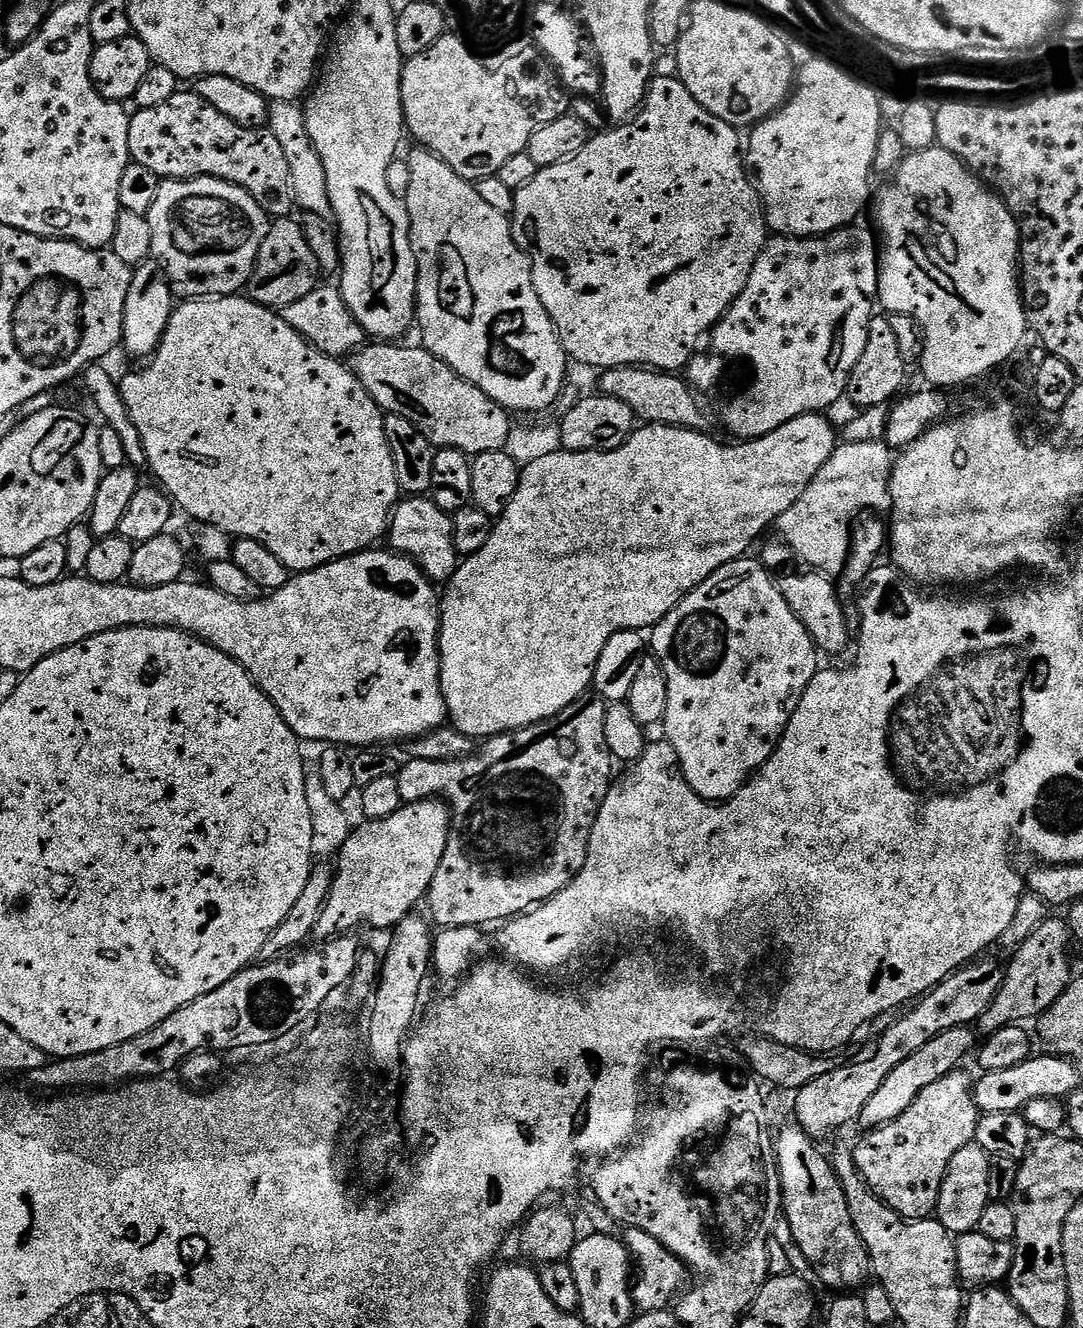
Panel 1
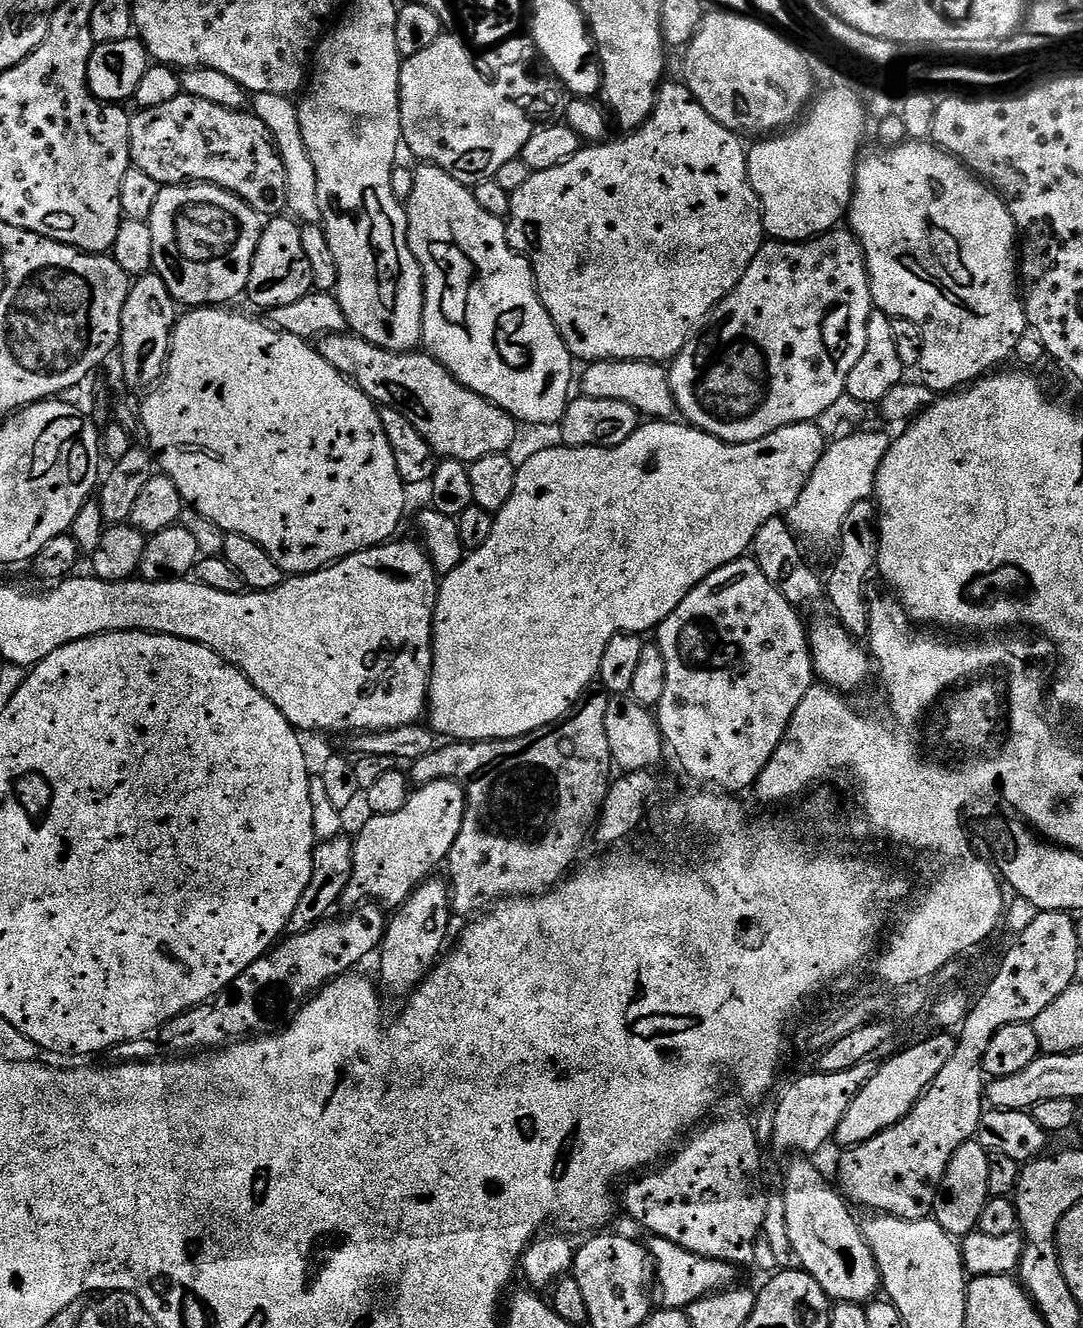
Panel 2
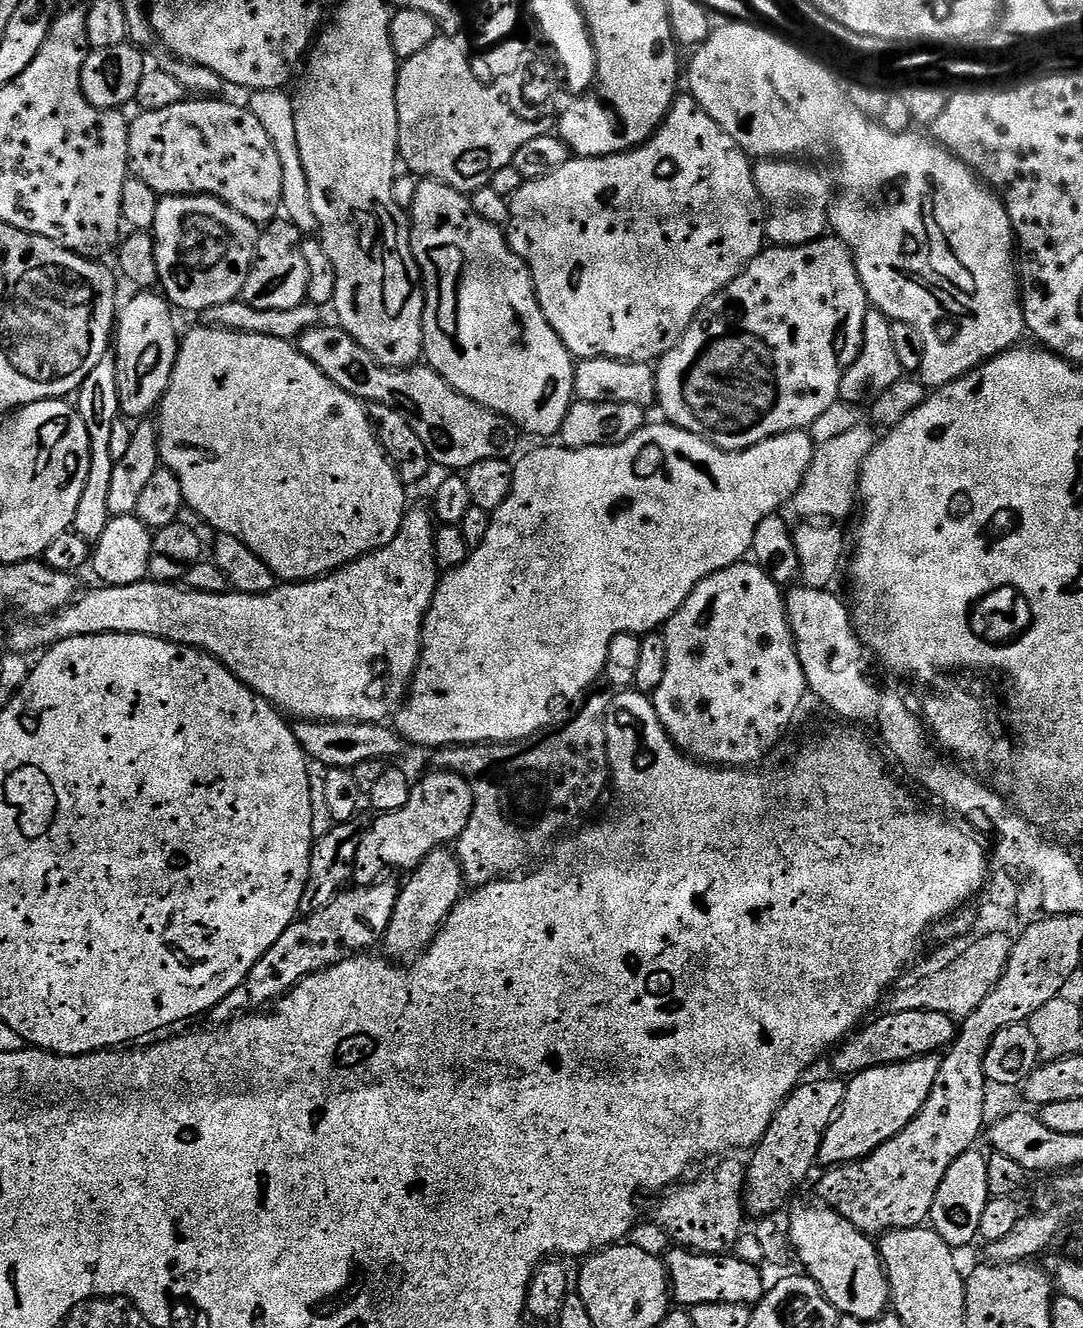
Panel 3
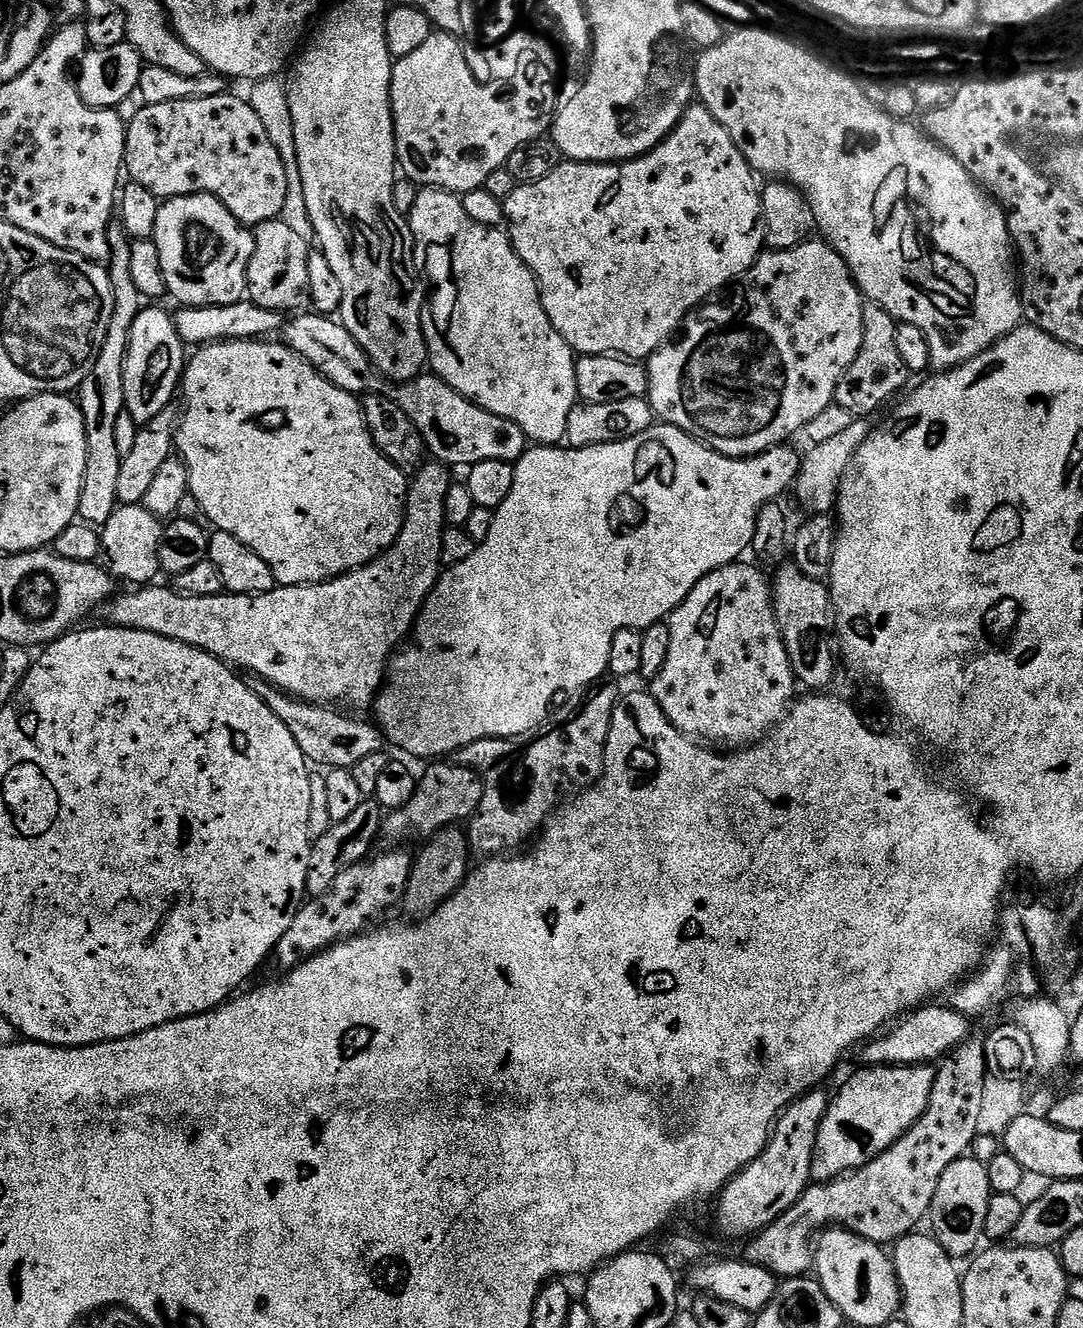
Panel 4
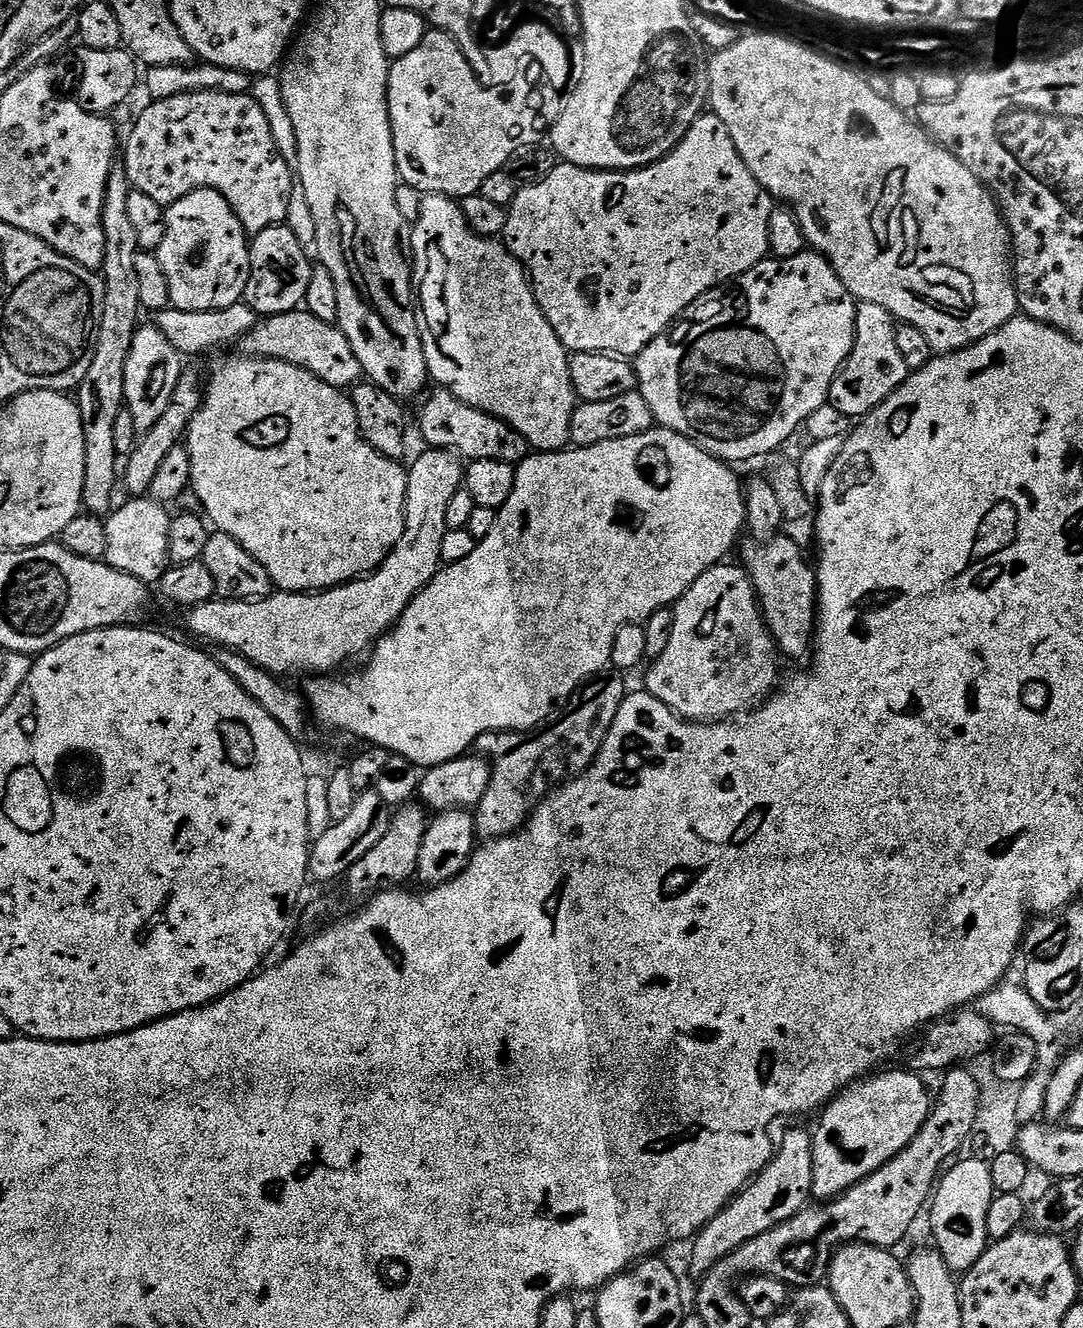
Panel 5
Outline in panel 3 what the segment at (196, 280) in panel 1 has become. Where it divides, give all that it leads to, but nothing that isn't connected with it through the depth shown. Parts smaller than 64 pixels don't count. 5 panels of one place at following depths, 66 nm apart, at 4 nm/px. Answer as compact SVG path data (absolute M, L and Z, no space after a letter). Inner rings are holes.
M165 196L151 231L156 241L158 284L173 309L203 314L243 293L258 239L258 226L250 218L212 196Z

